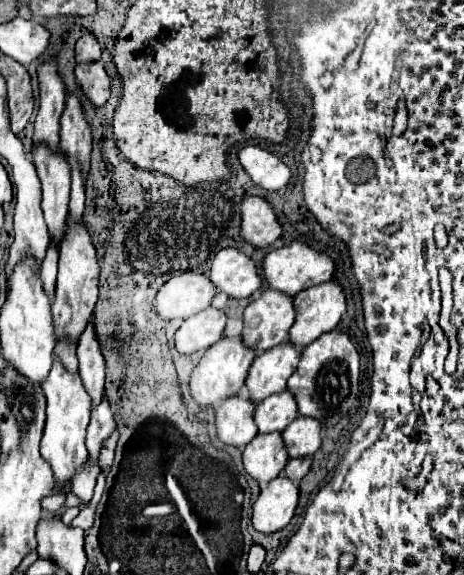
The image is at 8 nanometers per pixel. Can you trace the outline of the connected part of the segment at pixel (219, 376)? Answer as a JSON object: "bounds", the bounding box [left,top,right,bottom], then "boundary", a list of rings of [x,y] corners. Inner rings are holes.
{"bounds":[190,336,256,406],"boundary":[[[242,336],[222,338],[220,342],[210,346],[206,350],[206,354],[202,356],[200,364],[192,372],[190,392],[192,392],[194,400],[200,406],[214,406],[214,404],[222,402],[224,398],[228,398],[230,394],[240,392],[240,388],[244,386],[244,380],[246,380],[246,374],[248,374],[248,368],[250,368],[254,356],[256,356],[256,352],[250,346],[244,344]]]}

